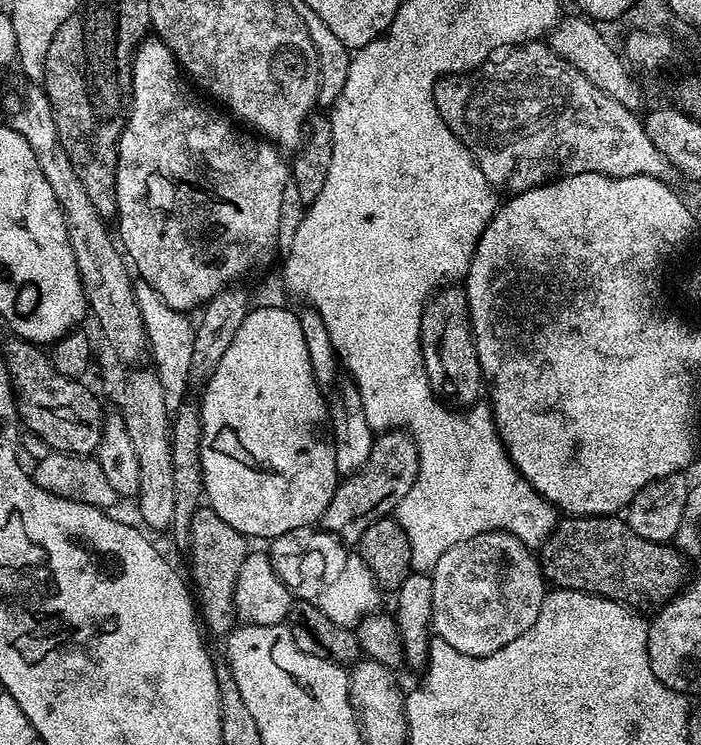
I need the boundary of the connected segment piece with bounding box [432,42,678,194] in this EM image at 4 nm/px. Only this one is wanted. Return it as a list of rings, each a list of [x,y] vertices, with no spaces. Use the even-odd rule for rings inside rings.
[[[526,42],[515,48],[518,49],[510,51],[501,60],[489,59],[483,63],[473,77],[460,74],[437,80],[436,89],[432,91],[440,117],[468,147],[482,174],[486,174],[486,182],[490,182],[497,193],[525,192],[553,178],[587,172],[614,178],[649,176],[665,182],[677,179],[676,167],[660,153],[658,146],[654,146],[647,127],[643,123],[640,125],[641,117],[637,113],[626,110],[626,106],[598,90],[586,74],[558,58],[547,43]]]

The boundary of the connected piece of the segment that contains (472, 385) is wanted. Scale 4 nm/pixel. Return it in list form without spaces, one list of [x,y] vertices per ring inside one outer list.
[[[445,286],[424,305],[420,319],[420,349],[426,378],[445,404],[471,406],[481,399],[480,359],[472,339],[472,319],[468,313],[468,296],[460,286]]]

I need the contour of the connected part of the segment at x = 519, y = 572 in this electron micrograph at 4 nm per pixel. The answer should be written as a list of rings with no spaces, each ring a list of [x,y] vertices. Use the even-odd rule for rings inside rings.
[[[504,531],[483,532],[450,547],[430,575],[432,632],[442,640],[455,641],[464,632],[465,638],[476,644],[480,632],[488,632],[499,646],[507,646],[518,634],[526,634],[534,626],[548,591],[535,553],[511,532]],[[507,628],[508,633],[500,636]]]

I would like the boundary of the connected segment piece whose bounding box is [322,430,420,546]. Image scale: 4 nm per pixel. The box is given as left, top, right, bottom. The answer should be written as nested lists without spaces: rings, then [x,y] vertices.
[[[389,430],[379,433],[370,450],[370,458],[366,458],[366,466],[337,483],[334,498],[330,498],[330,506],[326,506],[322,517],[323,531],[339,536],[349,545],[359,545],[362,534],[366,534],[369,526],[374,526],[374,522],[383,516],[392,516],[402,498],[410,494],[418,478],[419,461],[418,446],[407,432]]]

